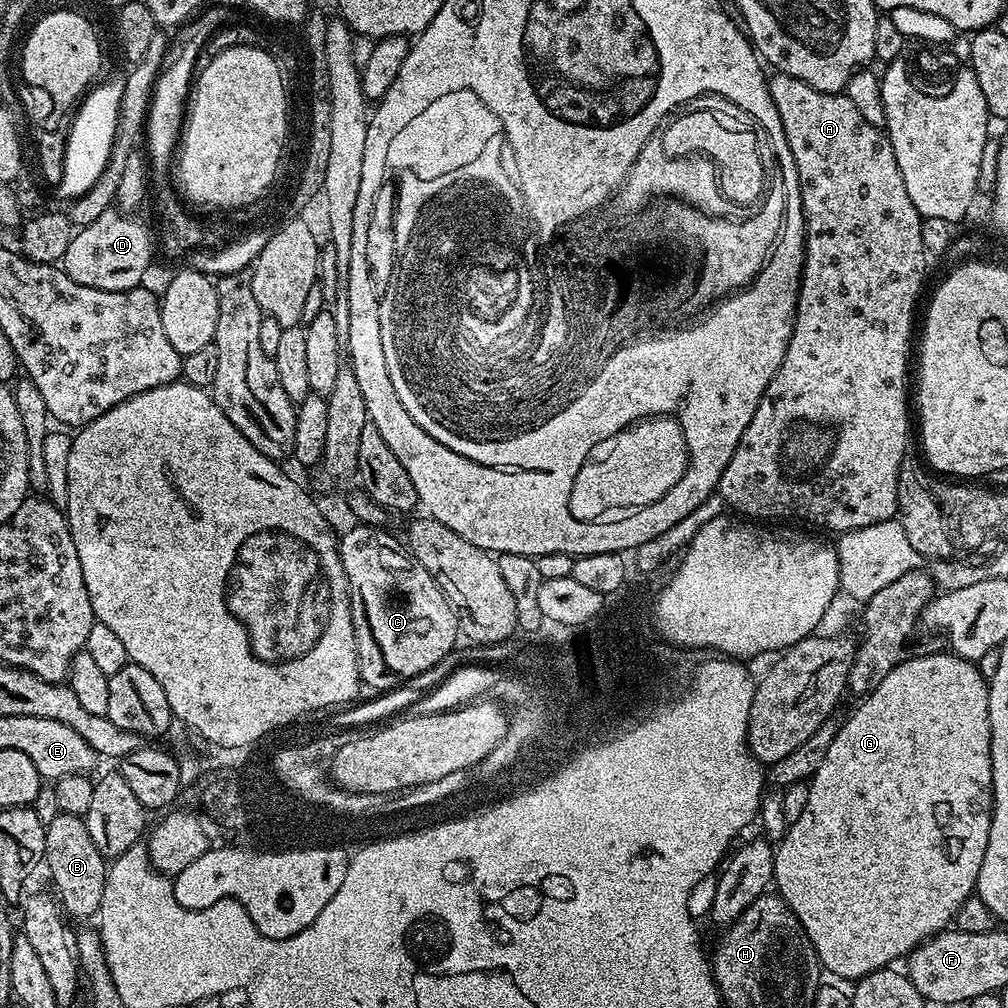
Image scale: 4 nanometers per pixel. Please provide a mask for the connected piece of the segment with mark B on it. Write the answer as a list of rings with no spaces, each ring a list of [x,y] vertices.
[[[61,811],[58,818],[54,818],[54,822],[46,825],[44,837],[44,864],[52,871],[52,880],[56,883],[54,890],[63,911],[69,917],[72,915],[80,920],[86,919],[87,916],[95,917],[100,910],[109,865],[106,863],[106,857],[99,852],[90,838],[85,817]]]

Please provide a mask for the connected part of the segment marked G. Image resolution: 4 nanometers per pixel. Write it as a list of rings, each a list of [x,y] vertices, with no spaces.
[[[951,651],[944,652],[928,652],[925,656],[912,656],[900,661],[894,666],[894,670],[890,670],[890,674],[886,674],[886,678],[882,678],[882,682],[878,682],[878,686],[873,688],[867,696],[859,701],[860,704],[848,716],[845,724],[841,723],[834,734],[834,742],[830,742],[830,750],[826,750],[826,758],[822,758],[822,766],[818,766],[818,770],[812,775],[808,784],[810,790],[810,798],[806,802],[806,810],[802,810],[798,822],[788,825],[787,832],[779,843],[775,845],[776,853],[776,870],[774,873],[774,888],[782,899],[790,906],[790,910],[794,910],[794,914],[798,918],[798,922],[802,926],[802,930],[808,936],[808,941],[814,946],[816,956],[820,960],[820,967],[825,973],[833,972],[841,981],[849,980],[855,982],[861,980],[866,974],[877,972],[879,968],[887,968],[895,965],[896,959],[907,957],[919,944],[925,940],[931,940],[932,937],[938,935],[939,932],[945,931],[955,921],[956,912],[962,906],[962,902],[966,902],[968,896],[973,895],[976,890],[976,879],[978,878],[978,870],[982,866],[982,854],[986,854],[986,838],[990,838],[990,822],[992,821],[992,727],[990,726],[990,718],[988,717],[988,686],[989,681],[985,680],[981,674],[979,667],[973,661],[964,660],[961,656],[953,654]]]

